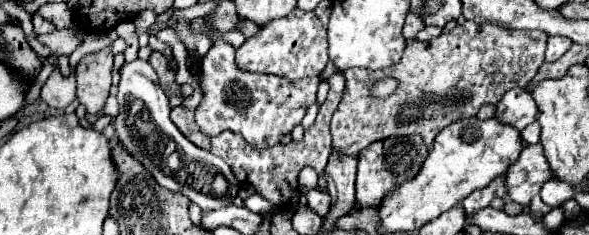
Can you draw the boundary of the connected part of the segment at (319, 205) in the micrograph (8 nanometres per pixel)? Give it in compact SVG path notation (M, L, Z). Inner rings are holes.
M307 191L307 203L309 203L309 209L313 209L315 213L319 213L321 217L329 211L329 207L331 207L331 199L329 199L329 195L327 193L323 193L323 191Z

